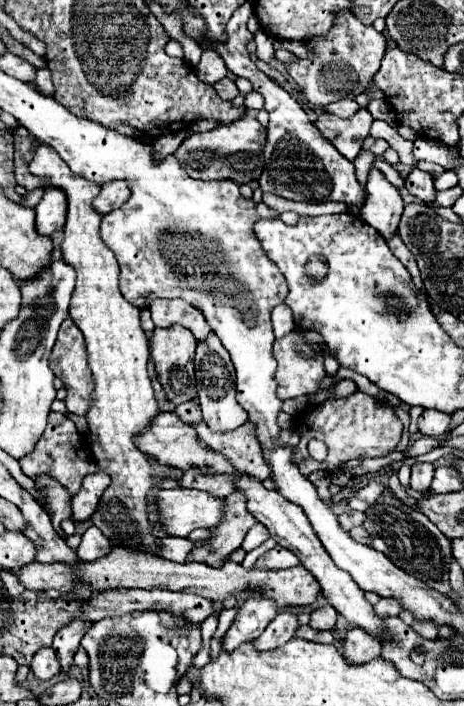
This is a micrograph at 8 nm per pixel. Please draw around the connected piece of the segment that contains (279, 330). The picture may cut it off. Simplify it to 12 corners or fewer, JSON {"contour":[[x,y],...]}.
{"contour":[[277,305],[271,313],[275,337],[295,329],[289,307]]}

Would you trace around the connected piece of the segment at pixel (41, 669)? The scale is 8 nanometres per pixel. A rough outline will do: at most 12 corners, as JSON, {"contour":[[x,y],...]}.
{"contour":[[51,647],[35,653],[31,669],[39,679],[51,679],[61,665]]}

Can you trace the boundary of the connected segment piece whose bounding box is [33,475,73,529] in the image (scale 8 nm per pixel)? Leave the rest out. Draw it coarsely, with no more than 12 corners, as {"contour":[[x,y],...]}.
{"contour":[[37,475],[41,507],[57,529],[71,519],[71,493],[51,475]]}

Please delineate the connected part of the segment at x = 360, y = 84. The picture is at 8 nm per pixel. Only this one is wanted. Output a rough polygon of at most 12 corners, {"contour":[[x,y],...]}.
{"contour":[[341,13],[313,61],[285,67],[311,105],[353,99],[379,71],[385,35]]}

